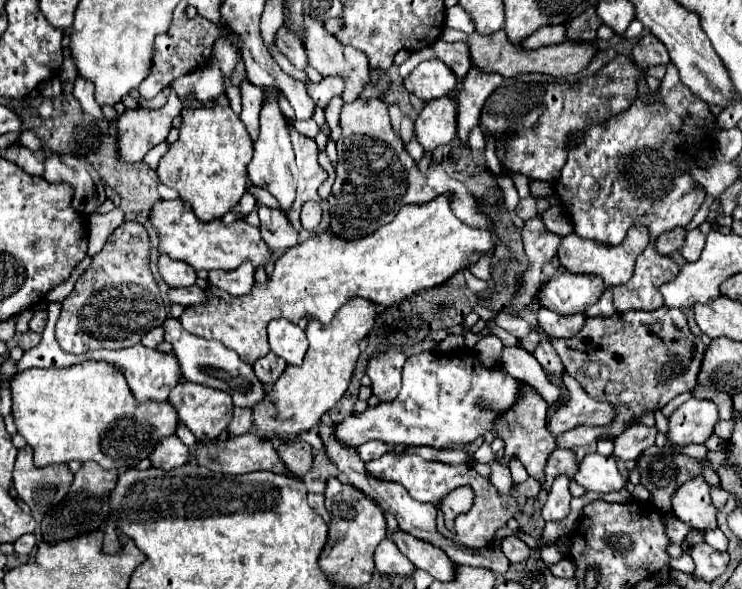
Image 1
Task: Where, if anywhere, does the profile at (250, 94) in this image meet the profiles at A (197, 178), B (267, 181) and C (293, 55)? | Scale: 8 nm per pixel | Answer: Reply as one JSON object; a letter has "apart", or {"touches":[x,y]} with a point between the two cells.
{"A":{"touches":[245,127]},"B":{"touches":[259,114]},"C":"apart"}

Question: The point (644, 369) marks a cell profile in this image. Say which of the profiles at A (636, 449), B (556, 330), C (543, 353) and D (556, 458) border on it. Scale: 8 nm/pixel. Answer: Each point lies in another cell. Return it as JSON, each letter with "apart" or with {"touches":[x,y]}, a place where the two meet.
{"A":{"touches":[625,428]},"B":{"touches":[573,335]},"C":{"touches":[557,355]},"D":{"touches":[563,447]}}

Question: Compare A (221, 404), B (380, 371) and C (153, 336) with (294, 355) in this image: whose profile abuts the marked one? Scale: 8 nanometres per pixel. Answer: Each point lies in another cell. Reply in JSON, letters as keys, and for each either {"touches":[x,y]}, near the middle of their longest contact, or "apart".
{"A":"apart","B":"apart","C":"apart"}

